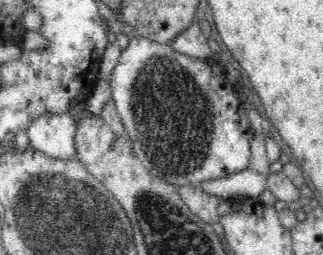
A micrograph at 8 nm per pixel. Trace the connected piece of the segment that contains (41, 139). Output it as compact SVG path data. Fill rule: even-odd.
M45 112L31 120L26 133L33 149L53 158L74 161L75 126L76 118L71 119L69 113Z

